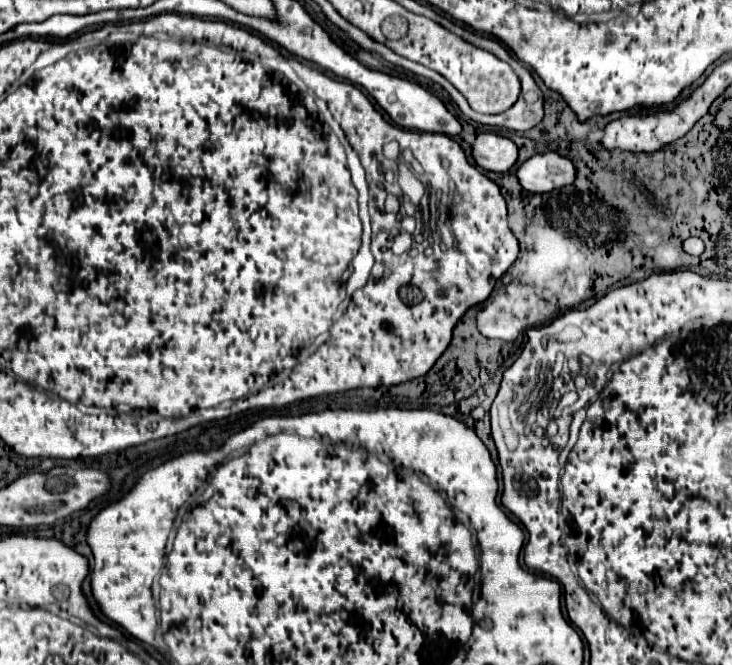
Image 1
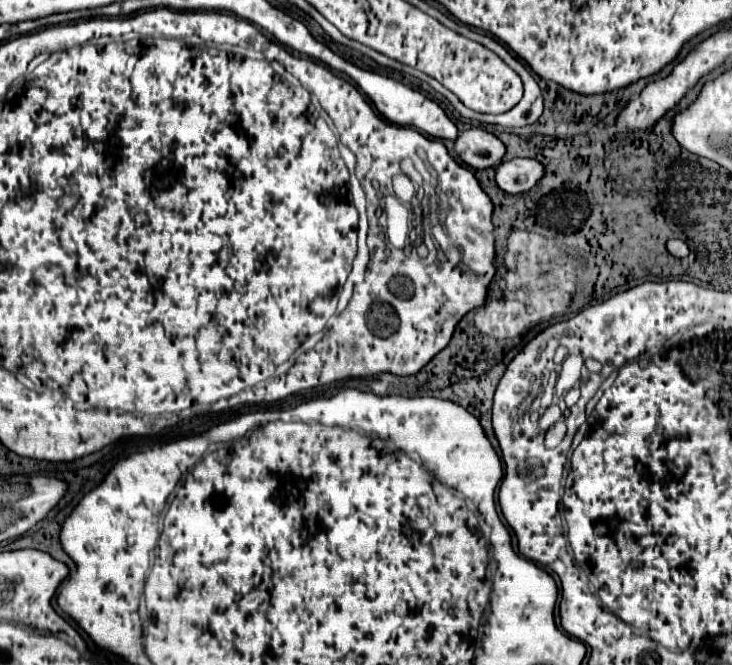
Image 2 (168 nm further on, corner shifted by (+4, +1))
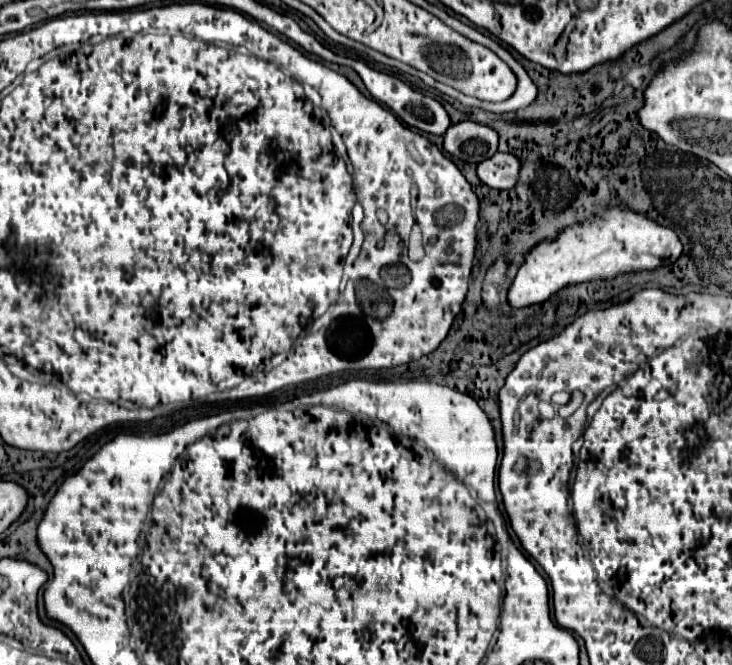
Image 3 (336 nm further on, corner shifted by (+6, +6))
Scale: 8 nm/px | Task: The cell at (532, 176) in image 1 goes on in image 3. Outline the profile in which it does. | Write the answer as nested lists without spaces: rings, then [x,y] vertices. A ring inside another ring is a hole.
[[[497,152],[493,158],[483,160],[477,166],[477,176],[491,188],[509,190],[517,184],[521,172],[521,160],[509,152]]]

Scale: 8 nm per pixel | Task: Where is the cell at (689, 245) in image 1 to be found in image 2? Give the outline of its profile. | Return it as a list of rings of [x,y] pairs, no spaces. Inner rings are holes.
[[[671,239],[667,241],[667,251],[673,255],[673,257],[687,257],[689,255],[689,247],[685,241],[681,239]]]

